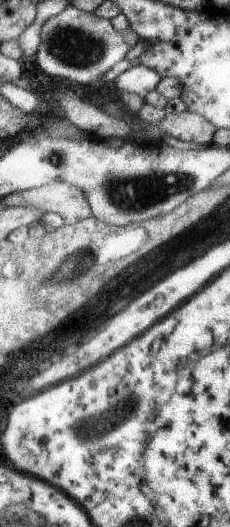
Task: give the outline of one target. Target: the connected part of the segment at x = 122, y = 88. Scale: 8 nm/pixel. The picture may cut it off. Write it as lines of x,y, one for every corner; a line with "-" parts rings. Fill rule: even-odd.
144,65
132,66
114,78
114,86
122,93
134,93
144,98
150,92
161,76

